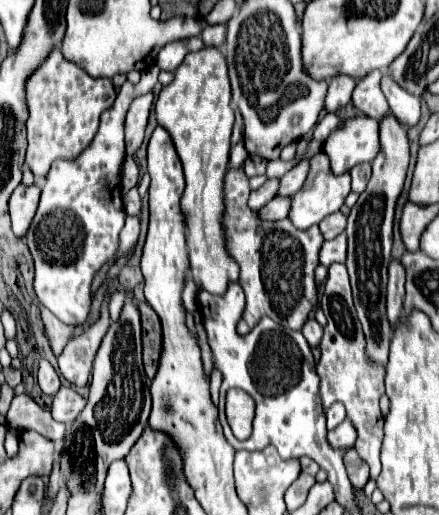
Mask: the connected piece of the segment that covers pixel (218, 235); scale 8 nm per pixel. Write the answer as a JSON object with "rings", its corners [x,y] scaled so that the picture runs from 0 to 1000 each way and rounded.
{"rings":[[[469,89],[456,101],[433,101],[419,124],[396,140],[396,155],[369,171],[355,194],[355,229],[374,245],[401,283],[401,295],[419,322],[424,369],[415,381],[415,404],[428,427],[424,474],[433,497],[437,540],[451,559],[483,571],[510,571],[524,548],[542,544],[542,513],[515,489],[506,412],[506,357],[524,307],[524,264],[533,241],[533,214],[524,206],[524,155],[510,105]]]}

